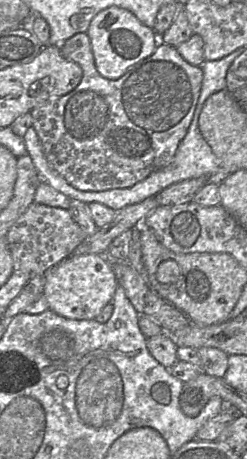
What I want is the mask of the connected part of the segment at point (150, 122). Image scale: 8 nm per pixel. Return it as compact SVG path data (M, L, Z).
M78 33L59 46L61 55L76 62L83 71L79 85L66 95L48 100L30 111L49 165L70 185L82 191L128 188L165 166L175 155L191 124L201 92L203 71L182 58L174 46L159 38L154 52L131 66L120 78L111 80L99 74L86 33Z

